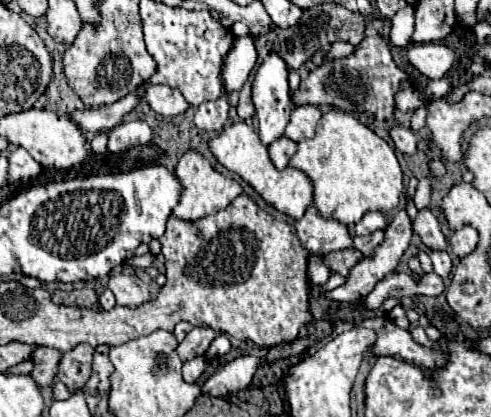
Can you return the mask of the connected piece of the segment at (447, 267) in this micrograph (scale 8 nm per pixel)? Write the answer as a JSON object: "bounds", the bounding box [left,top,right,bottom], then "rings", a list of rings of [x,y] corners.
{"bounds":[429,251,451,279],"rings":[[[431,251],[429,257],[433,261],[433,271],[441,279],[447,279],[449,273],[451,273],[451,257],[449,257],[449,253],[447,251]]]}

